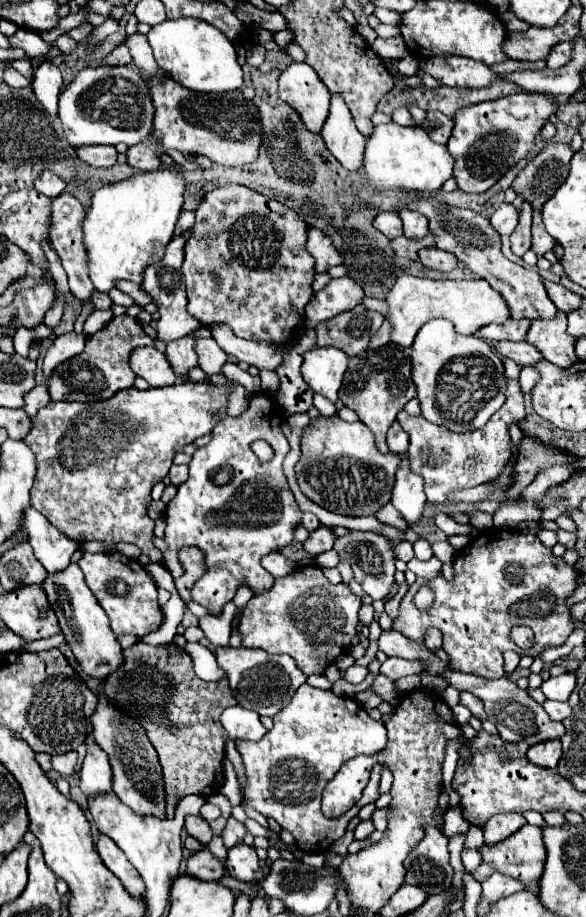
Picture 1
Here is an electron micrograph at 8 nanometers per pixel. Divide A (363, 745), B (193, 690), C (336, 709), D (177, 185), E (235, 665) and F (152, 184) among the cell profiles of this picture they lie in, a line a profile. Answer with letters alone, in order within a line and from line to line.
A C
B
D F
E

